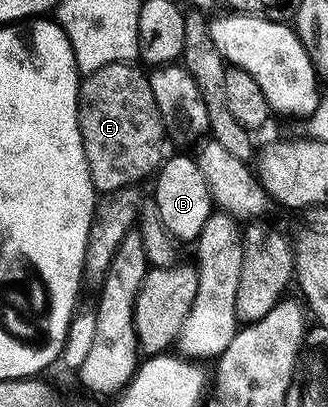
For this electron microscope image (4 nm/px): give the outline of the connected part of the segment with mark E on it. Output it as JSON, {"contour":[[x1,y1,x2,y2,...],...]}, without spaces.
{"contour":[[119,64,106,66,105,69,86,76,79,88,79,124,86,160,89,161,90,177,100,194,138,186,147,178,150,180,165,161,161,147,167,141,167,130,163,114,157,108,156,97,153,96,151,80,142,68]]}

